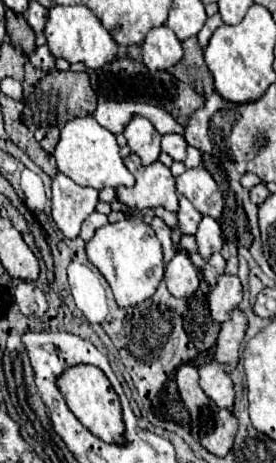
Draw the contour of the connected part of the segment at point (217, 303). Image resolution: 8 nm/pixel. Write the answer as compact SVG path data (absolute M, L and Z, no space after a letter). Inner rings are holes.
M219 275L217 285L209 293L209 313L211 319L223 323L229 319L229 313L241 303L241 281L237 275Z

